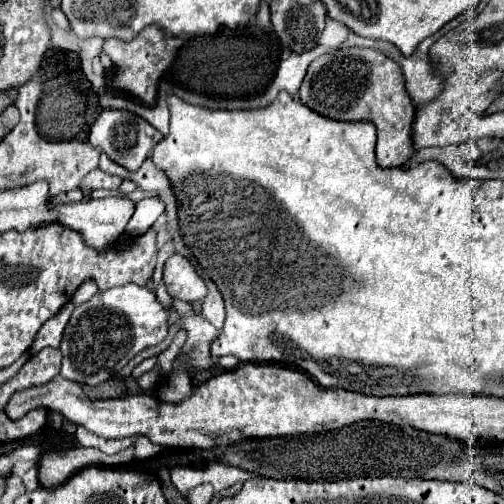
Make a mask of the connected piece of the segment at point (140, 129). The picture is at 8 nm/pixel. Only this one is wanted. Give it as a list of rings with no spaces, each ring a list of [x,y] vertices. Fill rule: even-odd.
[[[104,108],[100,112],[100,116],[96,118],[88,142],[96,148],[100,148],[104,154],[108,154],[110,160],[118,162],[120,166],[128,168],[128,170],[138,170],[140,164],[146,160],[146,156],[150,154],[150,150],[162,140],[162,134],[158,130],[154,130],[152,124],[146,124],[146,120],[142,120],[140,116],[134,116],[132,112],[126,110],[112,110],[112,108]]]

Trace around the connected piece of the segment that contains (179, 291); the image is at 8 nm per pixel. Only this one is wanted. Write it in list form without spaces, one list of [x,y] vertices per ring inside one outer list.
[[[172,254],[162,272],[162,280],[168,288],[168,294],[182,302],[198,302],[206,296],[206,284],[196,274],[194,266],[180,254]]]

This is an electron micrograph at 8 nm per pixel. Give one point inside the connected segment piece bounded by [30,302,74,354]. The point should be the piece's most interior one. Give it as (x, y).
(49, 335)

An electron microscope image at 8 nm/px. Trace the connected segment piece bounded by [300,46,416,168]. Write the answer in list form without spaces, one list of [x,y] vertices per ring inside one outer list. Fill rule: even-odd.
[[[342,48],[342,50],[334,50],[328,52],[324,56],[320,56],[318,60],[314,60],[302,80],[300,86],[300,100],[310,106],[312,110],[316,110],[322,116],[334,118],[334,120],[370,120],[374,122],[376,130],[378,130],[378,142],[376,142],[376,158],[378,164],[382,168],[392,168],[392,166],[402,166],[414,152],[412,148],[412,122],[414,122],[414,104],[404,88],[404,78],[402,78],[402,70],[398,68],[398,64],[394,60],[390,60],[388,56],[384,56],[378,50],[370,50],[370,48]]]

